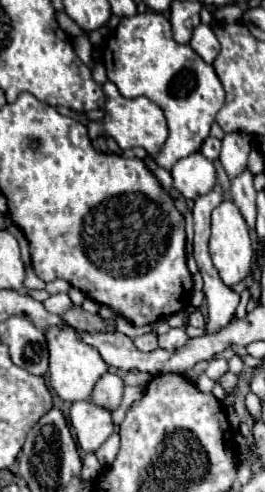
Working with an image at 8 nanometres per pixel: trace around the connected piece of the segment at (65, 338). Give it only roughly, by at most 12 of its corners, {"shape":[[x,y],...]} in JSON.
{"shape":[[68,323],[44,331],[50,385],[90,401],[108,365]]}

